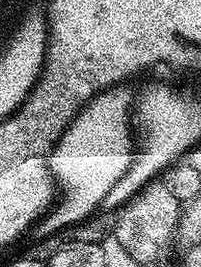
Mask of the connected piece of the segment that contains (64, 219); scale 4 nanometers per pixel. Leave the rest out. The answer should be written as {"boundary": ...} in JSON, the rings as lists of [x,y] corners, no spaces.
{"boundary":[[[130,83],[116,84],[101,92],[95,99],[91,99],[84,108],[77,113],[76,118],[69,124],[49,154],[49,171],[53,176],[57,189],[57,199],[54,208],[47,212],[31,230],[31,236],[41,240],[47,238],[63,228],[77,224],[89,217],[95,210],[99,210],[105,196],[109,194],[113,185],[119,182],[135,159],[135,140],[133,137],[133,87]]]}

